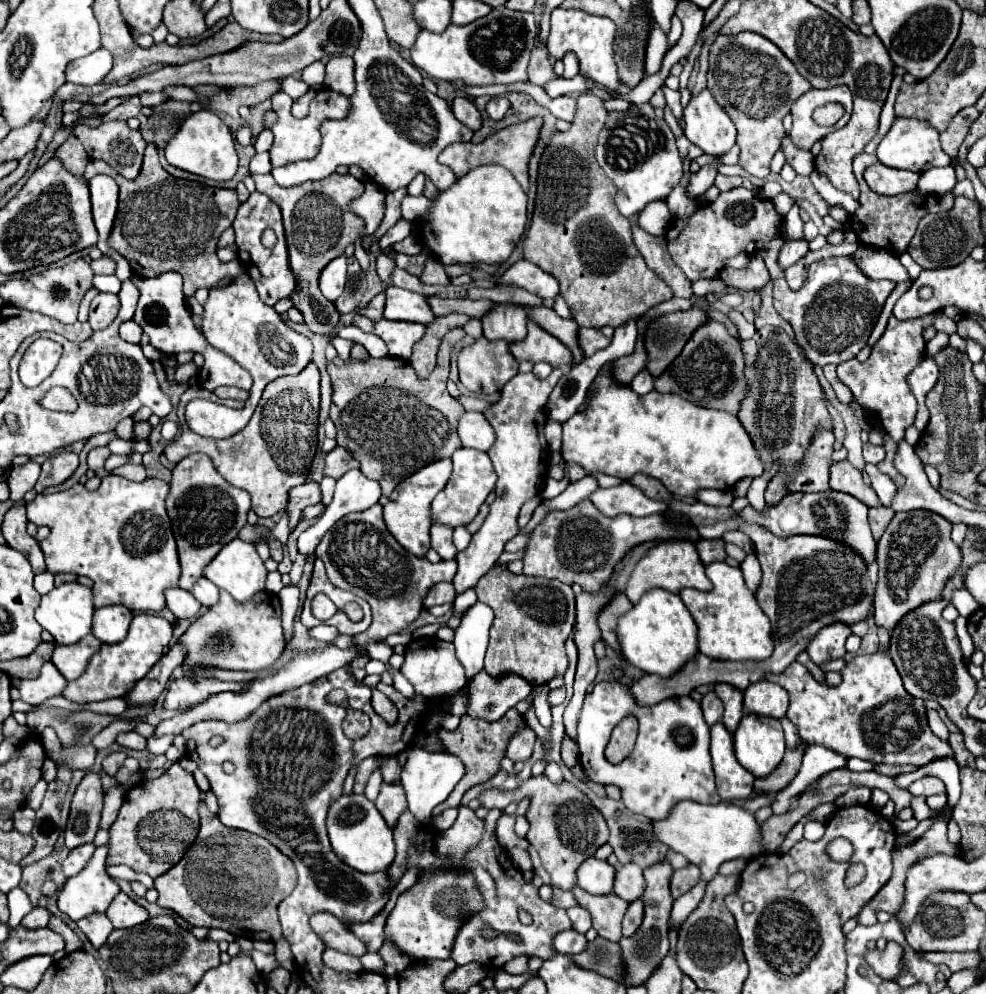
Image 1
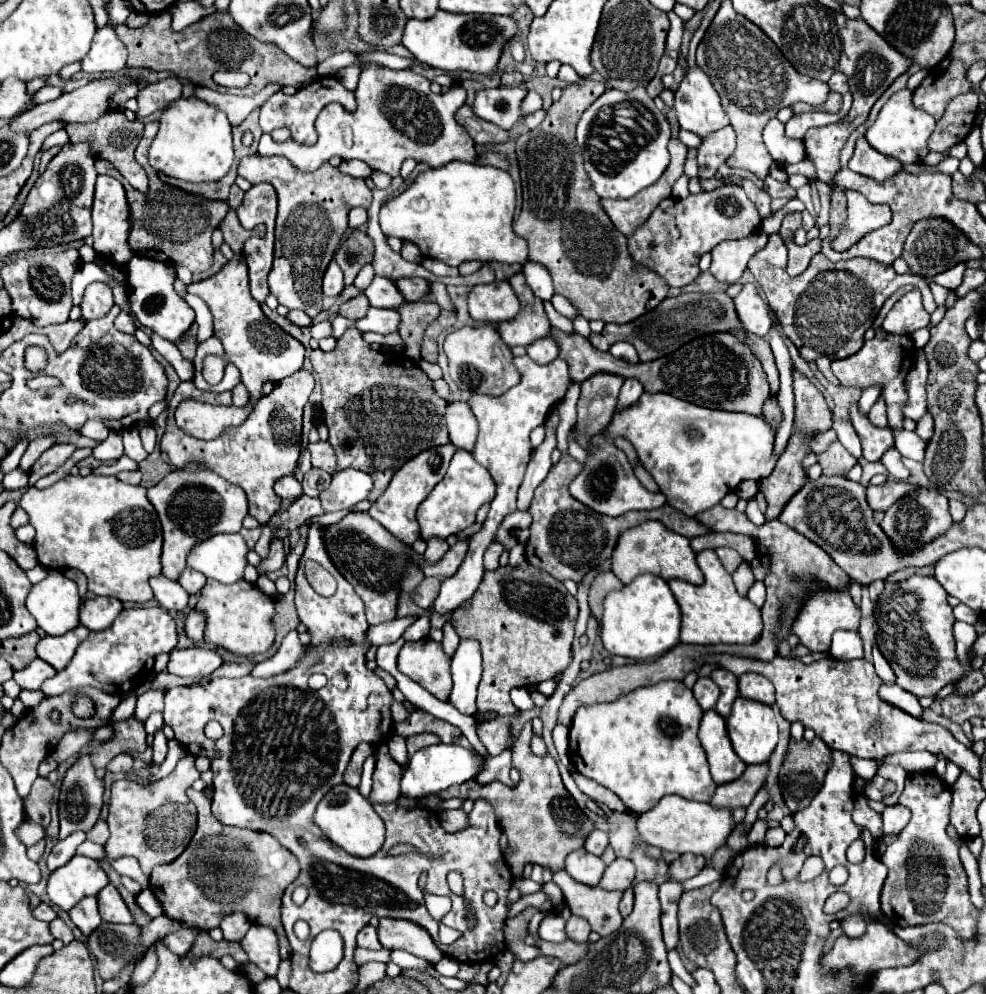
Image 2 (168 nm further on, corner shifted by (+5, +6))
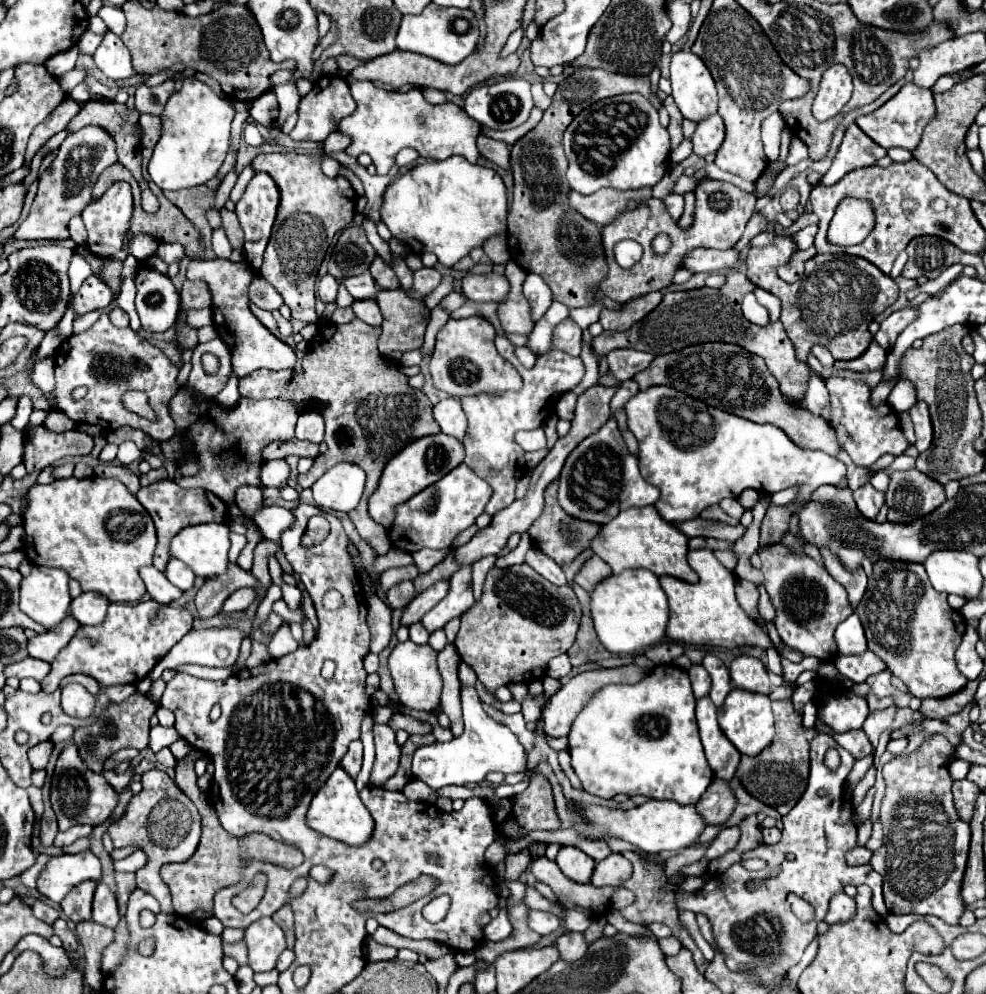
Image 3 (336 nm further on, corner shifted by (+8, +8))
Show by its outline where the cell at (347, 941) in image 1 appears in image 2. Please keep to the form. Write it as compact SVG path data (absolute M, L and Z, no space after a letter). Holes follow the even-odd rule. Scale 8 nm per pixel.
M366 925L358 933L356 943L358 943L358 947L364 947L364 949L382 949L382 945L378 943L378 937L376 937L376 929L372 925Z

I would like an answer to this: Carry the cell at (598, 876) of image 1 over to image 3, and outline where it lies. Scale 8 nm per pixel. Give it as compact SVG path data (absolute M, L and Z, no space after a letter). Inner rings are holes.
M571 845L561 847L555 861L559 869L577 883L587 883L591 879L591 871L595 869L595 861L589 855L585 855L581 849Z

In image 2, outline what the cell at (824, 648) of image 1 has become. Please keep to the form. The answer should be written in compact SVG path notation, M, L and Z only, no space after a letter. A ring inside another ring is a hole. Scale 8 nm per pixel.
M814 593L802 607L802 613L798 615L792 633L798 635L800 643L812 649L814 653L824 653L830 651L830 641L834 631L838 629L858 631L858 625L860 625L860 609L854 605L850 593Z

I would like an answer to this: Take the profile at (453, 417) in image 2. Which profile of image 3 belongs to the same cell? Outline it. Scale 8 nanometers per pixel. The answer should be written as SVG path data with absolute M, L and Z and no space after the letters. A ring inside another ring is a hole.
M453 397L441 399L433 407L433 417L439 423L443 433L453 435L453 437L463 441L463 435L467 431L467 419L465 419L465 413L461 409L461 401L459 399L453 399Z

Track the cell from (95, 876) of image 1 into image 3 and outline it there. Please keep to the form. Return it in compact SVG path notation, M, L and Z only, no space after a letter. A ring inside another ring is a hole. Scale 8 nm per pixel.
M81 851L75 855L59 855L51 857L37 879L37 891L47 899L59 903L71 887L81 881L93 879L99 881L101 863L91 851Z

